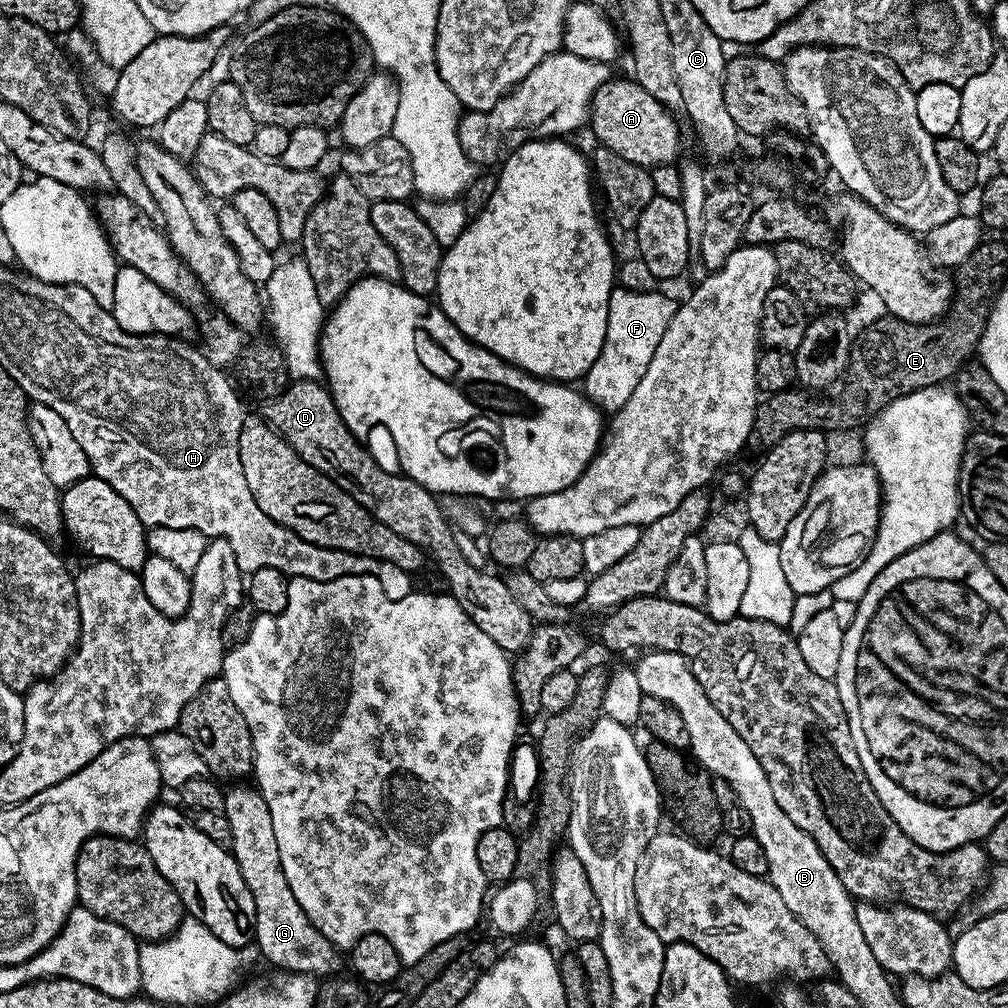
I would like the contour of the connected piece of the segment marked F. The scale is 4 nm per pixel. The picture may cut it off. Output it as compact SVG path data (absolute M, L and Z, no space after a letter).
M621 286L612 289L602 350L598 358L594 358L594 366L590 366L588 373L582 377L584 395L601 413L614 414L622 406L626 406L630 394L634 394L634 390L637 389L638 382L642 382L642 374L646 374L646 366L650 366L650 358L654 358L658 342L662 342L662 334L666 334L670 318L674 318L678 307L677 301L663 296L661 292L639 292Z

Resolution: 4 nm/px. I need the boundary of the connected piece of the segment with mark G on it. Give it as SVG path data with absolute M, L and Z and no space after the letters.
M236 782L229 787L232 789L224 796L222 811L230 822L232 857L238 862L238 870L242 870L242 878L254 898L255 947L258 952L260 947L261 954L270 963L285 968L285 973L317 978L335 977L339 973L336 971L340 968L341 953L312 925L310 918L306 918L302 906L298 906L298 898L294 898L278 858L278 838L274 838L274 821L270 818L270 810L262 794L255 787L247 788L246 785Z

